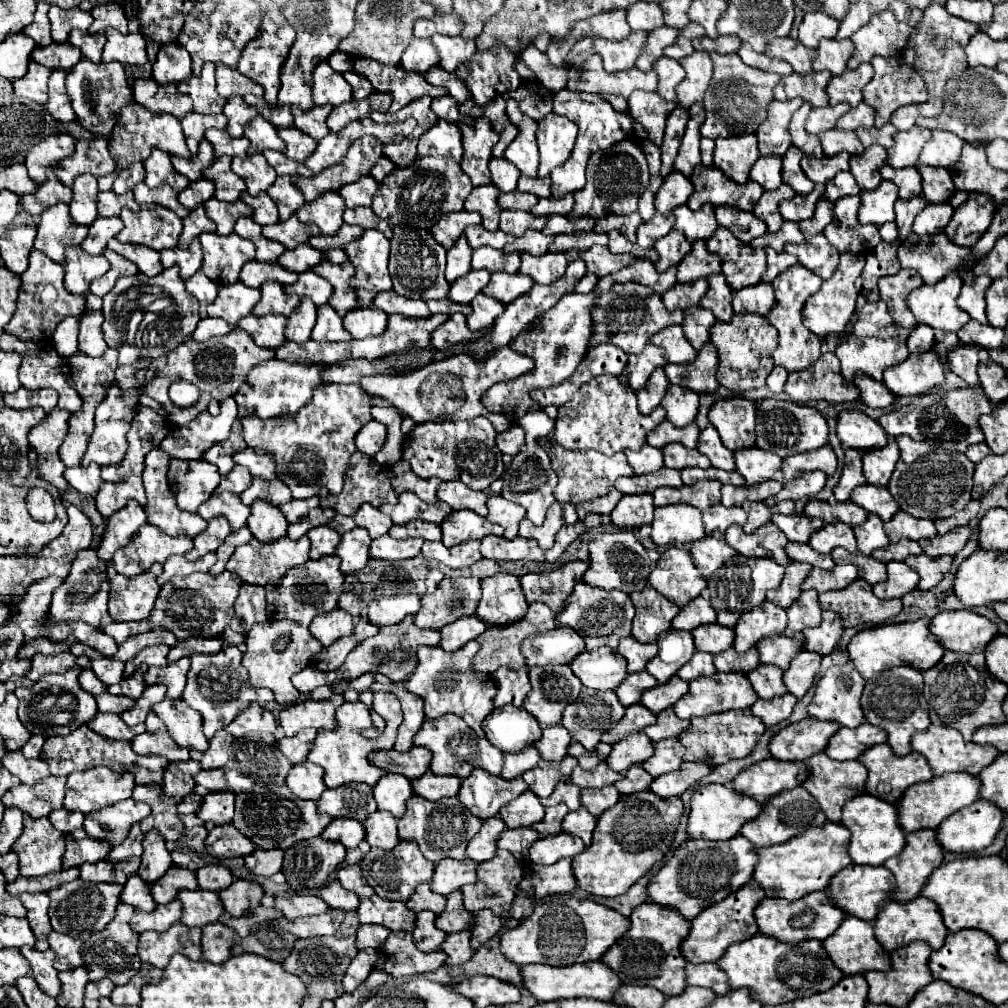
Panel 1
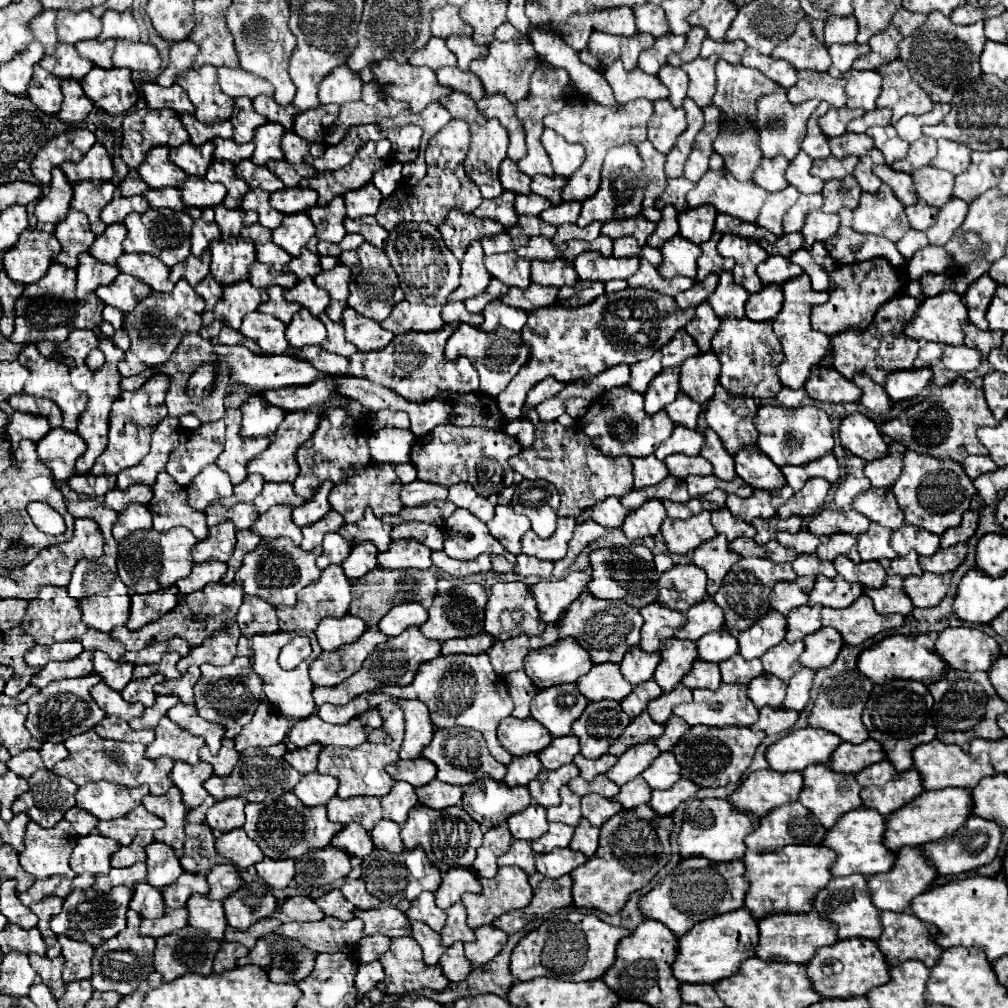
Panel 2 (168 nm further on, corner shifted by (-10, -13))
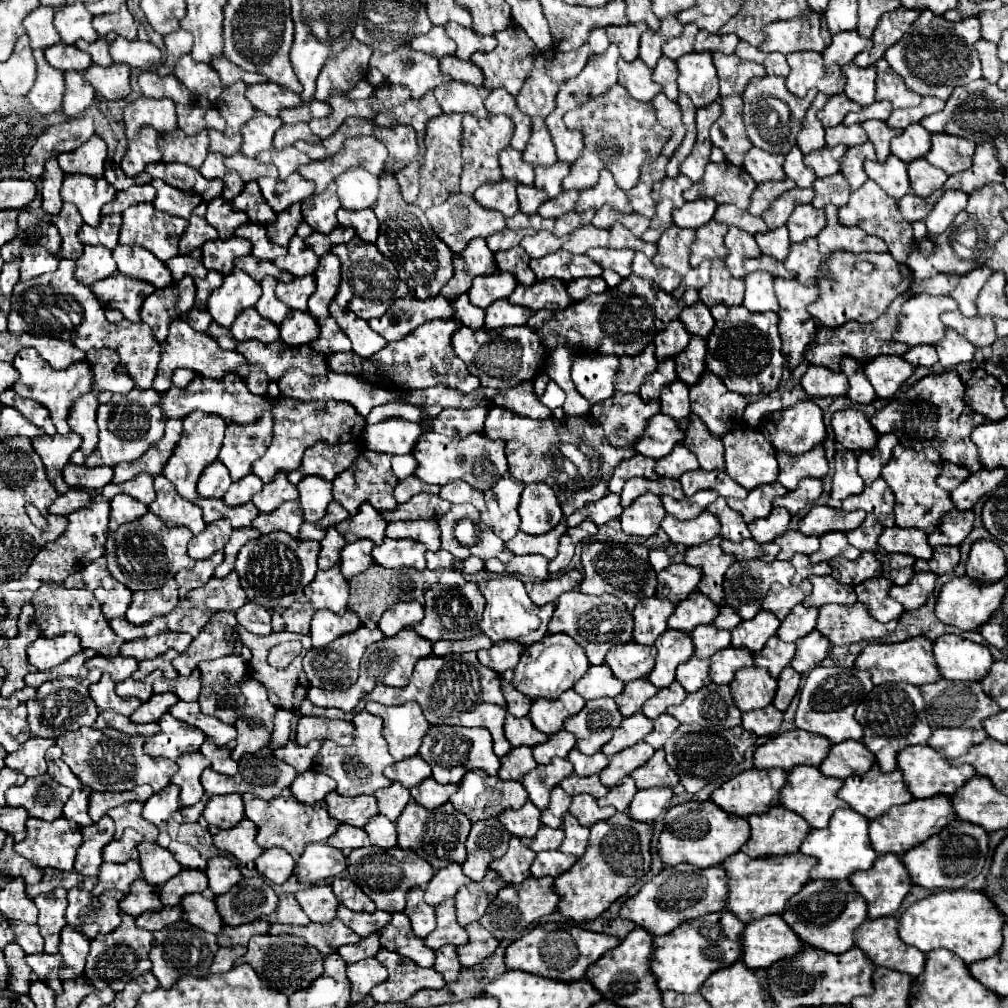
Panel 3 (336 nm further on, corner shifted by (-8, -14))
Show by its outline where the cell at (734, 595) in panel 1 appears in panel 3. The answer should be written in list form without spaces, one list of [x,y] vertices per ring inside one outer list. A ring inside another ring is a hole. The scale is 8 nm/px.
[[[736,560],[724,574],[724,602],[722,606],[734,606],[738,610],[738,616],[742,620],[752,620],[758,610],[762,610],[762,598],[766,598],[768,588],[774,582],[780,582],[782,586],[790,586],[790,580],[794,576],[794,566],[790,562],[762,562],[762,560]]]

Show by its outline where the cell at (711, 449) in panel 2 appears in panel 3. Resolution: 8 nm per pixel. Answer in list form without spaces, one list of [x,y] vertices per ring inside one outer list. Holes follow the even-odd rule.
[[[690,416],[690,428],[686,430],[684,446],[696,454],[702,470],[724,470],[724,446],[720,438],[714,438],[706,426],[702,426],[700,418]]]

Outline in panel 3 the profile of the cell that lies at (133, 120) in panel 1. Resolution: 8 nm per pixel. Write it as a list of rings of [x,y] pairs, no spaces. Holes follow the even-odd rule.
[[[138,98],[136,102],[130,102],[124,108],[124,128],[126,138],[134,140],[138,138],[138,130],[142,128],[154,128],[160,134],[174,132],[178,128],[176,124],[176,106],[168,98]]]

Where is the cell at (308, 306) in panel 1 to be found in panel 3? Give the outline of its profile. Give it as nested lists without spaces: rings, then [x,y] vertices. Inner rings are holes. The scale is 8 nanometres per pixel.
[[[292,310],[286,316],[286,320],[280,324],[280,340],[286,346],[310,344],[310,342],[314,342],[314,338],[318,338],[318,334],[320,334],[320,328],[318,328],[316,320],[306,312]]]

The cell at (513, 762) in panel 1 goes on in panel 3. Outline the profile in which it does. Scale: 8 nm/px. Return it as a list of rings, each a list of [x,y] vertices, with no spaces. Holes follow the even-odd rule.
[[[520,746],[520,748],[512,748],[502,758],[502,766],[498,770],[498,776],[502,780],[522,780],[524,774],[528,774],[534,768],[536,768],[536,762],[532,756],[532,748]]]

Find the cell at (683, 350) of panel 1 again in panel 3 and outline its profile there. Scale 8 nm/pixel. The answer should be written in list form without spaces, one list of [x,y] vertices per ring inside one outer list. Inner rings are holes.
[[[680,320],[670,322],[660,334],[656,334],[654,344],[656,344],[656,358],[658,362],[664,362],[666,358],[674,358],[680,354],[690,342],[690,334],[686,332],[684,324]]]

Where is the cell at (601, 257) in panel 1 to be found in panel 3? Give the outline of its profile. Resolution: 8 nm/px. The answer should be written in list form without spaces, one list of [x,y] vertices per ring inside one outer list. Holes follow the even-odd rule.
[[[592,248],[588,252],[594,262],[598,262],[604,270],[614,270],[622,278],[630,276],[630,266],[634,258],[634,250],[612,250],[612,248]]]

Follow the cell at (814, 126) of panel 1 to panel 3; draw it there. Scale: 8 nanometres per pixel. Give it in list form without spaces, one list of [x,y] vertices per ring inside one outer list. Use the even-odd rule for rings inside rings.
[[[838,94],[838,96],[830,96],[826,106],[818,112],[818,120],[822,122],[824,128],[832,128],[832,126],[838,126],[842,124],[844,116],[848,112],[858,112],[862,106],[858,106],[856,102],[850,102],[846,98],[846,94]]]

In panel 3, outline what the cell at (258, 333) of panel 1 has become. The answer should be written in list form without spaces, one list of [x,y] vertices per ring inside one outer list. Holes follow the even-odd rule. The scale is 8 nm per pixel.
[[[254,308],[238,314],[230,332],[238,342],[260,340],[264,344],[270,344],[278,340],[278,326],[274,326],[274,322],[266,322],[266,318],[262,318]]]

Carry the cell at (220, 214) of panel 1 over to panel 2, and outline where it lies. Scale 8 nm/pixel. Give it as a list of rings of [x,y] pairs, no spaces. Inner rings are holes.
[[[222,203],[214,205],[214,213],[216,213],[216,223],[222,231],[222,239],[230,239],[236,237],[240,233],[242,227],[248,227],[252,223],[258,221],[254,211],[244,211],[244,209],[226,209]]]

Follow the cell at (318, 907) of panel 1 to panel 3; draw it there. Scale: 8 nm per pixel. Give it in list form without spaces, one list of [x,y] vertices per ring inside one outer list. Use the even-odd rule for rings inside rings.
[[[280,894],[278,908],[274,910],[274,914],[266,916],[264,920],[270,922],[270,924],[274,924],[274,922],[280,922],[280,924],[296,924],[296,926],[308,926],[310,924],[310,918],[298,906],[294,894]]]

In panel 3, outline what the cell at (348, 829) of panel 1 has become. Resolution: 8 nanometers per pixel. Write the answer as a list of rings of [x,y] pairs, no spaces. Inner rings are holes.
[[[340,824],[338,830],[326,840],[326,844],[338,848],[338,850],[346,850],[346,848],[362,848],[366,844],[366,832],[364,828],[356,828],[356,826],[346,826]]]

